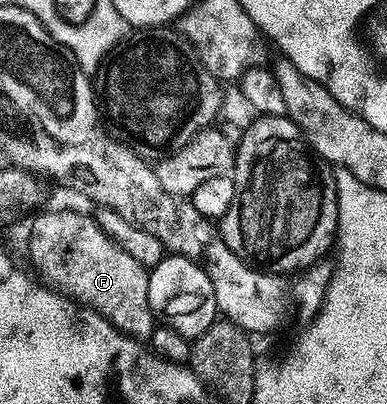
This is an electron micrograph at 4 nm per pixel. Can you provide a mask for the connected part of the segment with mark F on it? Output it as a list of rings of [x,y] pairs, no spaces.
[[[46,210],[30,219],[31,235],[27,238],[27,250],[35,265],[34,273],[59,293],[97,311],[121,333],[140,340],[150,339],[157,319],[149,304],[148,267],[137,264],[137,260],[133,260],[125,248],[118,246],[95,223],[90,213]]]

